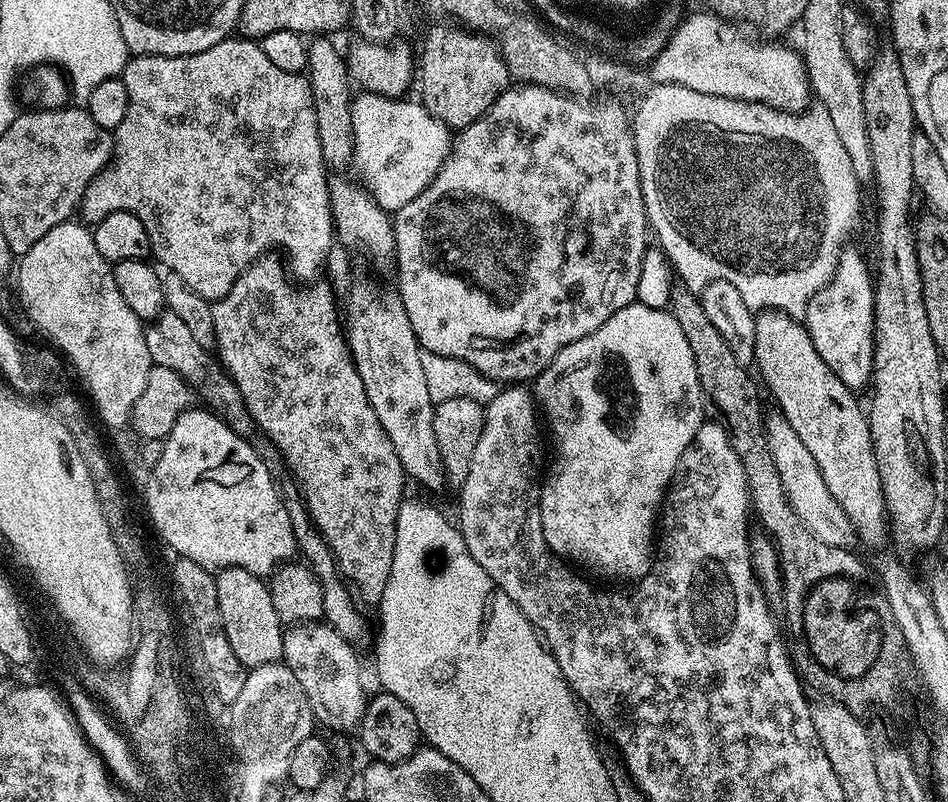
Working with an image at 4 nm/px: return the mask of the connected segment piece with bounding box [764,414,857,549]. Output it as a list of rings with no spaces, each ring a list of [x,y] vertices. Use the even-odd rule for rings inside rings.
[[[773,414],[764,421],[764,433],[770,454],[774,458],[774,467],[778,470],[778,478],[782,478],[782,490],[786,490],[786,498],[794,514],[802,518],[802,526],[806,526],[806,530],[810,530],[810,534],[814,534],[814,538],[820,543],[827,542],[839,548],[851,549],[857,543],[854,526],[850,518],[846,518],[846,510],[842,510],[842,506],[834,502],[834,494],[826,490],[822,470],[818,470],[818,462],[814,462],[810,450],[802,446],[802,438],[794,434],[794,426],[790,426],[784,416]]]

